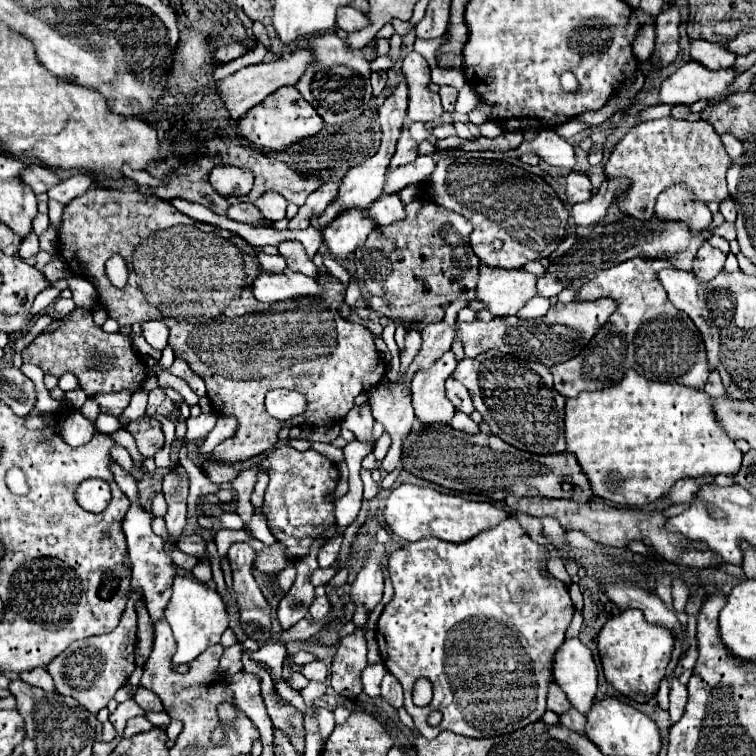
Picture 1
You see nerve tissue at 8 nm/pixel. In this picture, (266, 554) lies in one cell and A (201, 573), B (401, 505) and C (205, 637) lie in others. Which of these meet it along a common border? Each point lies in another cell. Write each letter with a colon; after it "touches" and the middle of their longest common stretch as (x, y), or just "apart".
A: apart
B: apart
C: apart

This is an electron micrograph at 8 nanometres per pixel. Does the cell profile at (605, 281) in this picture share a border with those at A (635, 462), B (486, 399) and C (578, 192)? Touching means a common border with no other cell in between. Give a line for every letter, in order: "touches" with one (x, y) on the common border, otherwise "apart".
A: touches (639, 374)
B: touches (554, 386)
C: apart

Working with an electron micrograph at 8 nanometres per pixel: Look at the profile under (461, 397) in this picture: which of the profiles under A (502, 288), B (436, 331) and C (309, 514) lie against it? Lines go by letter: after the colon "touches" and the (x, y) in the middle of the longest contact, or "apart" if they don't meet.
A: apart
B: apart
C: apart

